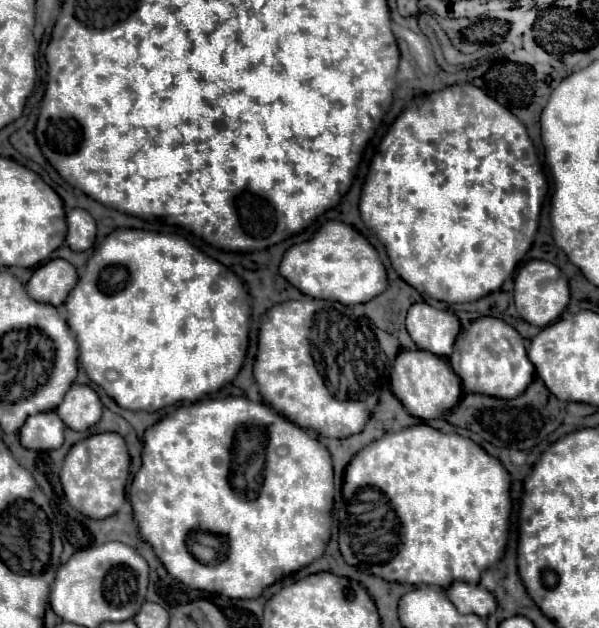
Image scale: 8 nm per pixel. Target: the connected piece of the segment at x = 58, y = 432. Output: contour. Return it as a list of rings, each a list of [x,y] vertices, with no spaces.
[[[55,412],[29,416],[19,430],[21,444],[29,450],[55,450],[63,444],[65,424]]]

